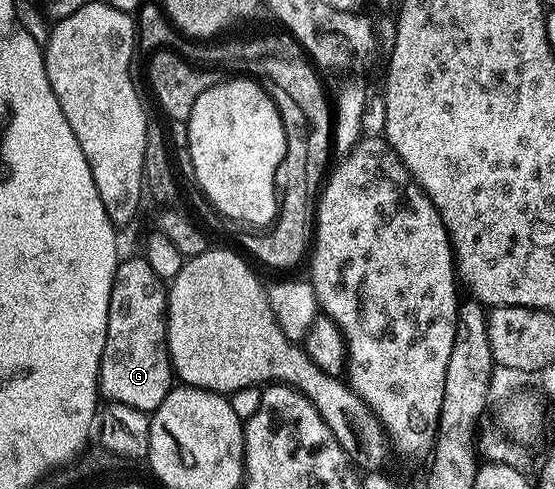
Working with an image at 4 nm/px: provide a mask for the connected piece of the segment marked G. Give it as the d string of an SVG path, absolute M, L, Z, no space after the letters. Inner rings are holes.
M146 256L131 257L128 261L127 258L120 260L111 288L107 334L99 368L99 392L108 402L125 403L150 415L163 402L167 392L173 388L171 352L167 350L168 292L164 278L159 277L157 271L153 271L153 267L149 267Z

